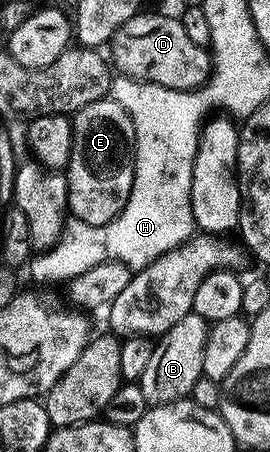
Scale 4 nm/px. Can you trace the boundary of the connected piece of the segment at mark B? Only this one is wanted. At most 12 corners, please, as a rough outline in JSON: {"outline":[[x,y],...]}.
{"outline":[[188,312],[153,345],[150,406],[192,397],[209,321]]}

